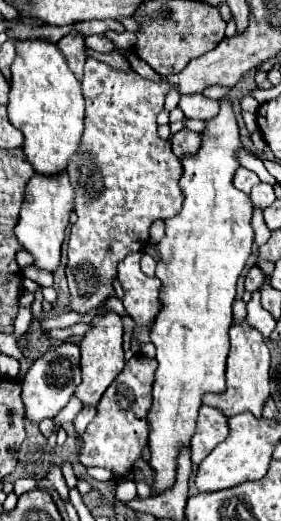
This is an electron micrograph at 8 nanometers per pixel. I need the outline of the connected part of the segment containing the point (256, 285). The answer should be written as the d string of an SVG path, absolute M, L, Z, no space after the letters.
M257 266L249 268L249 272L245 276L245 290L253 292L253 290L259 290L261 286L263 286L263 272Z

